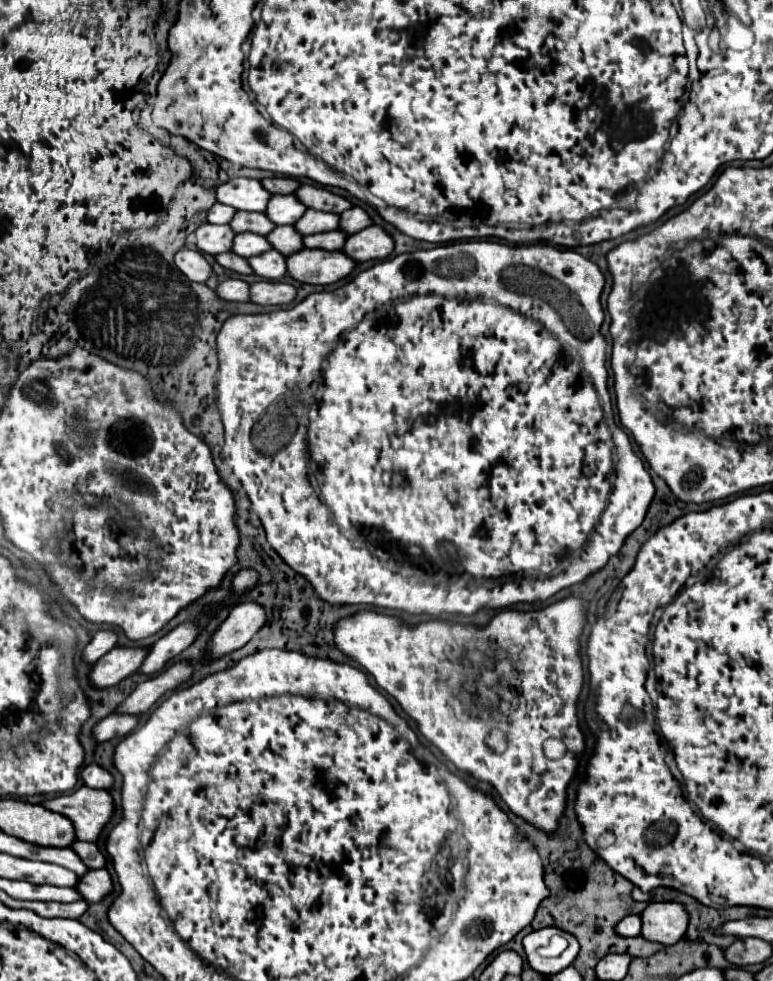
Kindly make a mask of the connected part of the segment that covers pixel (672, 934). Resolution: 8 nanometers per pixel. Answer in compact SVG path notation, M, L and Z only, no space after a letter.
M652 902L640 914L640 918L642 918L640 936L664 946L672 946L678 940L682 940L688 928L688 914L676 902Z

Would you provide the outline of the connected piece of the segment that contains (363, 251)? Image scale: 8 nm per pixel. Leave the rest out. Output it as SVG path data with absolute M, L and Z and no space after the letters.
M368 226L366 230L348 236L348 240L342 246L342 252L354 262L384 260L392 254L392 250L394 242L380 226Z

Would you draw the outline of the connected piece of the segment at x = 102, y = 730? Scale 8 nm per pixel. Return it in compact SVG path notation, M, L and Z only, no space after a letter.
M110 714L104 720L100 720L92 728L92 738L100 744L112 738L124 738L136 728L138 716L128 716L128 714Z

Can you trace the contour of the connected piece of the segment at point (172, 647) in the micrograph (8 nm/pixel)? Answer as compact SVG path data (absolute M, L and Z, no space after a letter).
M186 622L174 630L170 630L166 636L162 636L146 654L146 660L142 662L138 674L144 674L144 676L150 676L150 674L156 674L162 670L162 666L178 656L184 648L188 648L194 638L198 636L200 632L200 626L198 624L192 624L192 622Z

